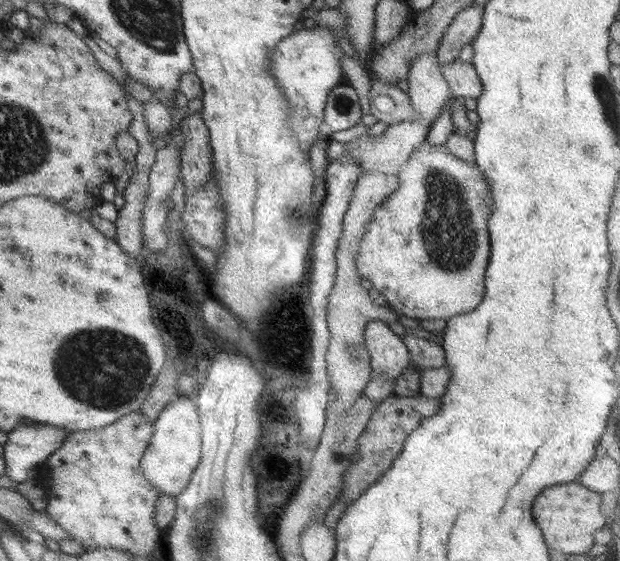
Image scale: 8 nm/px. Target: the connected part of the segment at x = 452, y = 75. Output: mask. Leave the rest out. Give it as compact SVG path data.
M451 61L441 66L441 74L447 81L454 99L475 99L481 95L482 85L471 62Z

